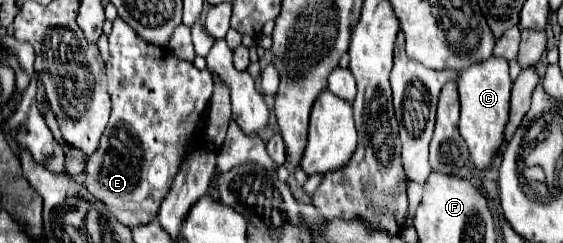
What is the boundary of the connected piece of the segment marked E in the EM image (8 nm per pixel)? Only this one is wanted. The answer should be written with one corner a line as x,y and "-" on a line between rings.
123,19
113,21
113,31
109,35
109,61
107,61
107,83
111,95
111,117
107,129
101,137
97,151
87,159
87,189
89,193
103,201
111,215
123,225
147,223
151,215
157,215
161,199
167,195
171,181
189,151
189,137
203,135
203,113
213,93
213,83
209,69
199,71
193,63
173,57
167,49
143,41

